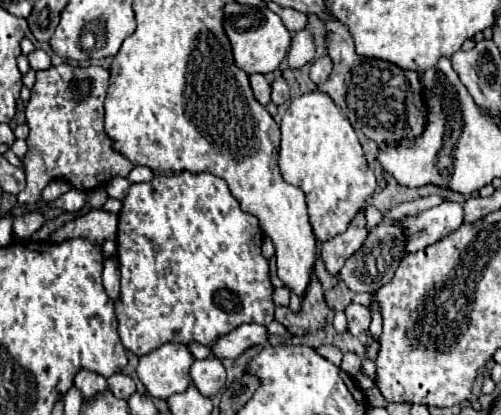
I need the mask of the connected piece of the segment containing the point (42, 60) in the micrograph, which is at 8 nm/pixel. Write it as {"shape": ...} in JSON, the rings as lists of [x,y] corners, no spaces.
{"shape":[[[34,50],[28,54],[28,60],[30,60],[30,66],[34,70],[46,70],[50,68],[50,56],[44,52],[44,50]]]}

